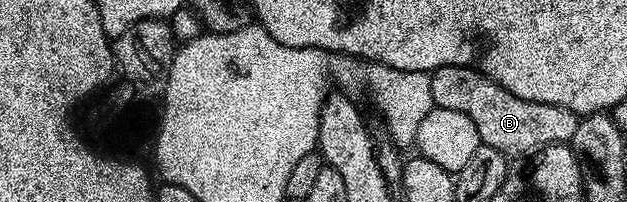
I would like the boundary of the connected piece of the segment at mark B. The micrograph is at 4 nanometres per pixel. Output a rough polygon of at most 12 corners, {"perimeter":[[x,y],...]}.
{"perimeter":[[475,68],[430,73],[457,110],[508,158],[570,145],[581,117],[509,94]]}

